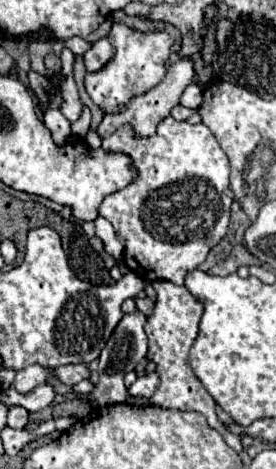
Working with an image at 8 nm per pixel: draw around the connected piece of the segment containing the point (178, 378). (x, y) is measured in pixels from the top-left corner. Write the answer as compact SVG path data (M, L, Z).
M155 282L153 288L157 292L157 302L155 302L153 314L145 322L145 332L149 338L147 360L155 362L155 366L157 366L159 386L157 386L155 394L151 396L151 404L159 406L159 408L195 410L195 412L205 414L209 426L215 428L233 450L241 452L244 450L241 440L235 434L231 434L229 430L225 430L225 426L219 422L215 400L205 390L201 380L193 374L191 364L189 364L189 352L197 340L197 328L199 328L199 320L203 314L201 302L197 302L185 286L175 286L173 282Z

